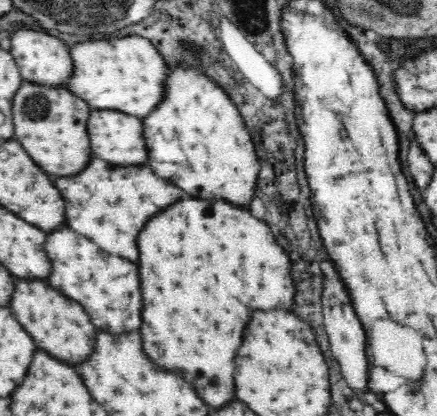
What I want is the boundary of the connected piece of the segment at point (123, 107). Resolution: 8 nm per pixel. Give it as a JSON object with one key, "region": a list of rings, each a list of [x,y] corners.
{"region":[[[124,33],[124,36],[119,38],[88,40],[71,44],[69,50],[74,62],[74,71],[67,89],[84,100],[92,110],[114,109],[142,120],[150,115],[150,111],[154,111],[154,107],[158,107],[158,103],[162,103],[166,97],[170,67],[149,39]]]}

